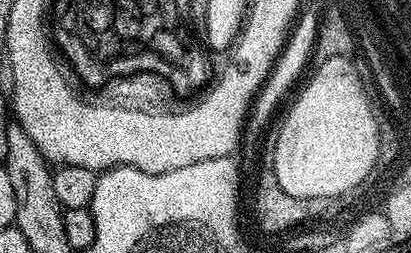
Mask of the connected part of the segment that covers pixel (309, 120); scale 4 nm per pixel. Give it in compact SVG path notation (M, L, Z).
M332 57L322 62L309 75L306 85L291 101L282 123L274 136L273 166L278 186L294 198L343 197L343 192L368 180L379 152L380 124L372 113L368 92L360 81L361 69L346 58Z

